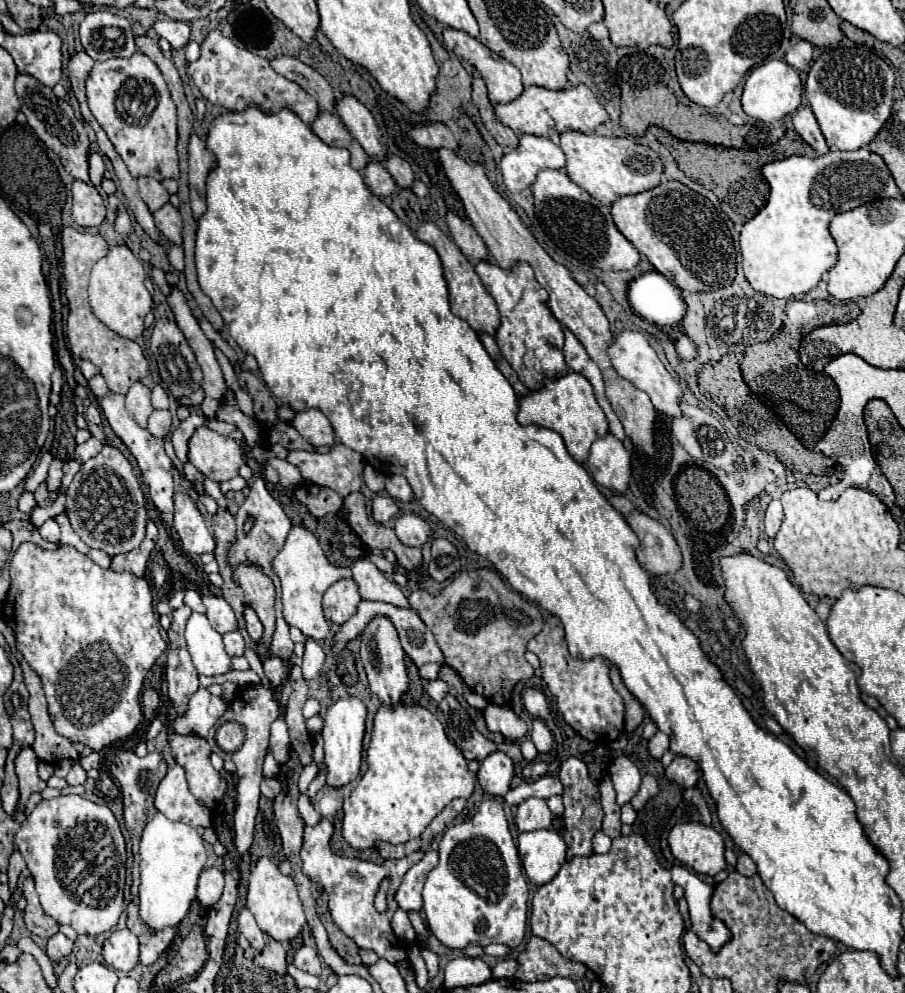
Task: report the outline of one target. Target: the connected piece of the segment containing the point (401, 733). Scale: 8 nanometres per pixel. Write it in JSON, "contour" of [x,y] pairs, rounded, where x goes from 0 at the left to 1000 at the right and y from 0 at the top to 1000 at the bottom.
{"contour":[[[420,709],[413,721],[413,735],[404,755],[404,767],[409,773],[380,810],[378,842],[391,856],[413,854],[418,846],[446,850],[453,844],[462,844],[495,808],[499,808],[502,804],[517,804],[524,796],[524,785],[517,775],[515,763],[495,745],[491,731],[484,727],[484,723],[464,709],[442,709],[438,713]]]}

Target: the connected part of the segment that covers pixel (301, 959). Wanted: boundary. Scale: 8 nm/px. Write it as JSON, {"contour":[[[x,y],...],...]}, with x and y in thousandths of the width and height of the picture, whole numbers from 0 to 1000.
{"contour":[[[334,953],[327,961],[325,961],[325,973],[336,977],[336,979],[343,979],[347,983],[354,983],[356,981],[356,973],[354,973],[354,963],[347,955],[343,953]]]}

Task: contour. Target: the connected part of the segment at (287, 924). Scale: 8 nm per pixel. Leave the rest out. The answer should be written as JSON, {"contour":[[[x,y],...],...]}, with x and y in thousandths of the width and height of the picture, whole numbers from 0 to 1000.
{"contour":[[[287,864],[285,870],[281,872],[281,876],[276,878],[272,912],[281,920],[287,937],[294,939],[296,943],[301,943],[307,949],[318,949],[318,947],[327,945],[338,931],[334,908],[329,904],[325,886],[320,882],[314,882],[307,876],[307,872],[303,868],[298,868],[296,864]]]}

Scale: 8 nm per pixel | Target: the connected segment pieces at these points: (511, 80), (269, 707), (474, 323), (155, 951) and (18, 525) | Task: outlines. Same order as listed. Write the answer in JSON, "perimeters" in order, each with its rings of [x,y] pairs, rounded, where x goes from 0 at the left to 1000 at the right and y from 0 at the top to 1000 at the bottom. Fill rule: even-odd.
{"perimeters":[[[[493,28],[491,46],[528,70],[539,87],[539,99],[544,105],[561,105],[577,95],[579,89],[572,68],[537,48],[530,40],[515,32]]],[[[290,688],[273,689],[273,691],[254,707],[250,719],[241,725],[241,729],[234,733],[232,741],[228,743],[234,749],[234,755],[245,761],[245,763],[254,763],[261,769],[261,777],[263,777],[263,812],[261,812],[261,820],[259,820],[259,834],[261,834],[261,854],[265,860],[274,858],[278,852],[278,842],[281,842],[281,824],[285,818],[285,804],[287,804],[287,788],[290,788],[290,767],[292,761],[296,757],[296,741],[298,741],[298,729],[305,725],[307,721],[307,709],[305,709],[305,694],[302,691],[294,693]],[[248,725],[259,725],[263,729],[267,729],[272,733],[272,745],[267,749],[265,755],[250,759],[243,757],[243,753],[236,747],[236,735],[248,727]]],[[[466,224],[460,232],[460,238],[475,246],[484,258],[486,258],[486,264],[488,264],[488,272],[491,272],[491,280],[493,280],[493,286],[495,286],[495,296],[497,296],[497,310],[499,314],[515,322],[526,334],[539,334],[546,338],[550,326],[552,326],[552,316],[550,316],[550,310],[548,310],[548,304],[546,300],[539,296],[539,292],[535,292],[535,286],[530,284],[530,278],[524,274],[524,268],[522,264],[508,254],[508,250],[502,246],[499,240],[495,240],[480,224]]],[[[141,926],[141,931],[148,931],[148,933],[144,933],[144,935],[150,937],[148,941],[150,941],[150,945],[155,947],[155,969],[157,969],[157,971],[168,971],[168,969],[172,969],[175,961],[177,961],[183,953],[188,953],[192,941],[197,938],[197,932],[172,939],[170,937],[164,937],[161,933],[157,933],[155,926],[148,926],[148,928]]],[[[9,524],[9,526],[4,526],[4,530],[13,534],[13,538],[15,538],[15,548],[24,548],[27,544],[32,544],[51,554],[62,554],[62,552],[64,552],[64,548],[57,548],[57,546],[46,544],[44,536],[42,536],[42,534],[38,532],[38,528],[31,526],[31,524]]]]}

